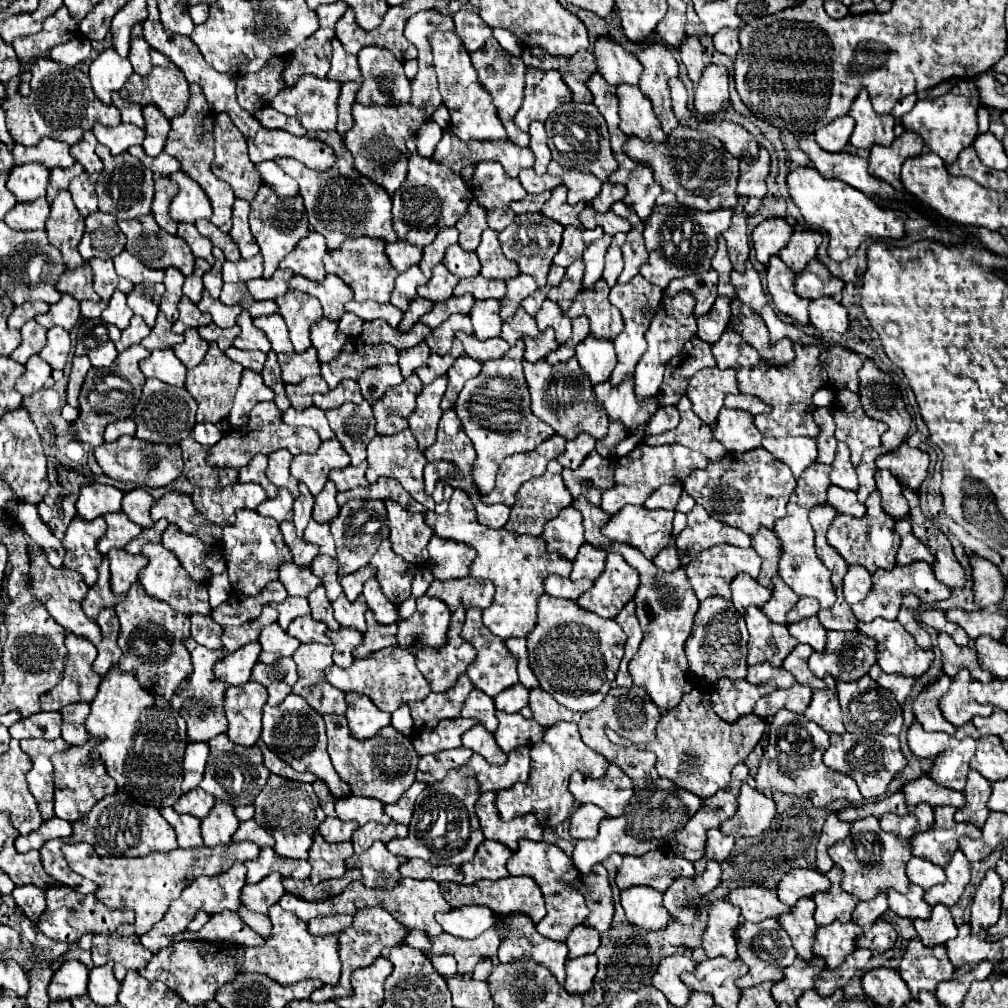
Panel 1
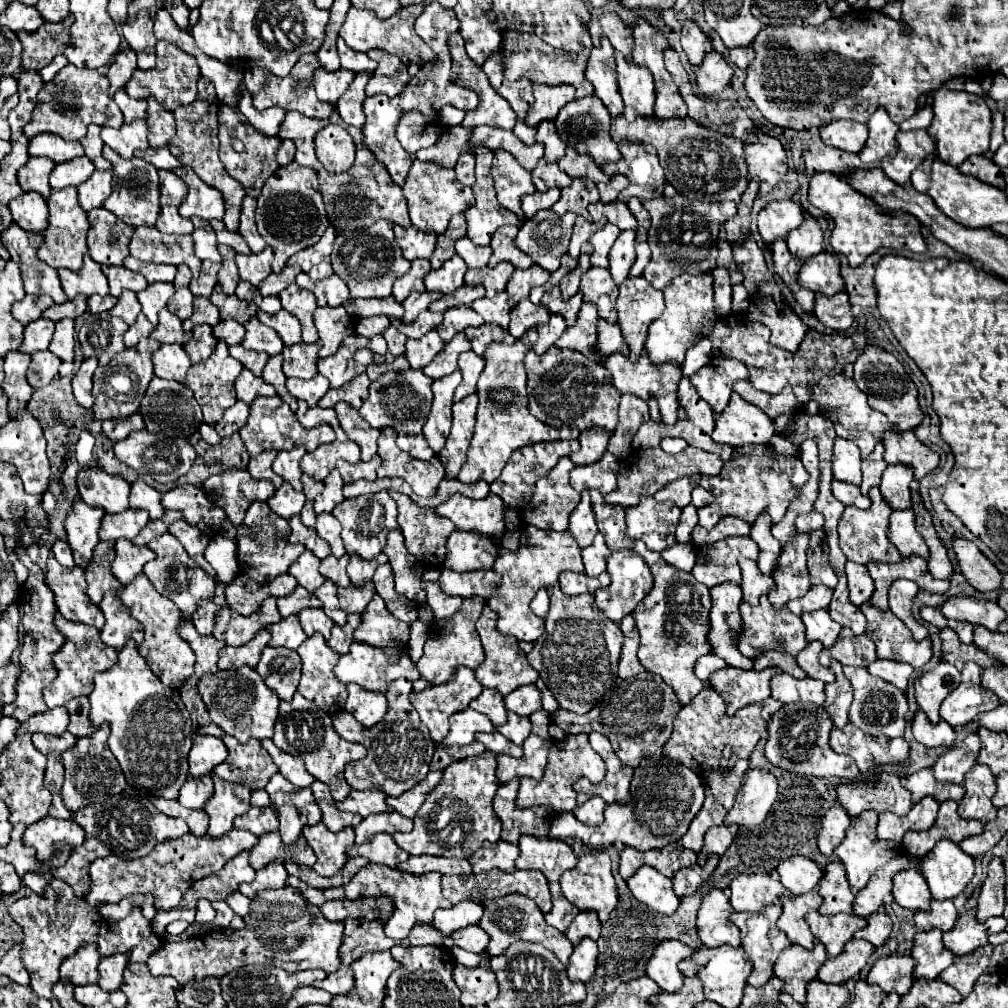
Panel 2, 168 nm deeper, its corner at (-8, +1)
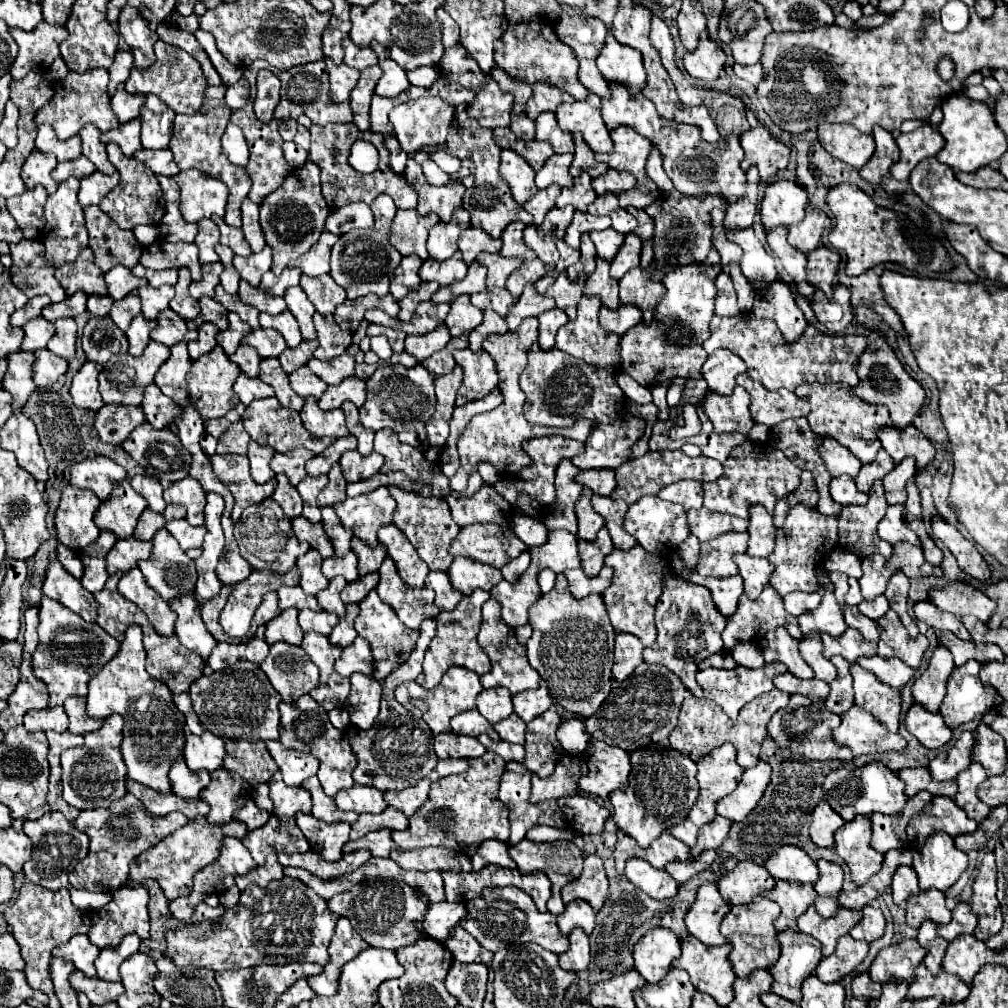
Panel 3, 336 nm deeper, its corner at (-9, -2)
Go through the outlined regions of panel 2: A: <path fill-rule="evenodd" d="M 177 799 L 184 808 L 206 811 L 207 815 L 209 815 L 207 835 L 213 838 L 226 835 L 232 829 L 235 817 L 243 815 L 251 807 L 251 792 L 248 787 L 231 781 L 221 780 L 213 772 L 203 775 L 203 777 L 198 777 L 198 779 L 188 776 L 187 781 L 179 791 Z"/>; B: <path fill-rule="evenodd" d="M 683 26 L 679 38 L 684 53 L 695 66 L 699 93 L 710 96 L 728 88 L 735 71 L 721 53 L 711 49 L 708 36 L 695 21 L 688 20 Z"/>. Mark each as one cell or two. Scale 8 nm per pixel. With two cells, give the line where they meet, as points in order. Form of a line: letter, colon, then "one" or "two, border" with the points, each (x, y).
A: two, border (210, 774), (213, 790), (203, 809)
B: two, border (710, 49), (703, 58), (695, 66)

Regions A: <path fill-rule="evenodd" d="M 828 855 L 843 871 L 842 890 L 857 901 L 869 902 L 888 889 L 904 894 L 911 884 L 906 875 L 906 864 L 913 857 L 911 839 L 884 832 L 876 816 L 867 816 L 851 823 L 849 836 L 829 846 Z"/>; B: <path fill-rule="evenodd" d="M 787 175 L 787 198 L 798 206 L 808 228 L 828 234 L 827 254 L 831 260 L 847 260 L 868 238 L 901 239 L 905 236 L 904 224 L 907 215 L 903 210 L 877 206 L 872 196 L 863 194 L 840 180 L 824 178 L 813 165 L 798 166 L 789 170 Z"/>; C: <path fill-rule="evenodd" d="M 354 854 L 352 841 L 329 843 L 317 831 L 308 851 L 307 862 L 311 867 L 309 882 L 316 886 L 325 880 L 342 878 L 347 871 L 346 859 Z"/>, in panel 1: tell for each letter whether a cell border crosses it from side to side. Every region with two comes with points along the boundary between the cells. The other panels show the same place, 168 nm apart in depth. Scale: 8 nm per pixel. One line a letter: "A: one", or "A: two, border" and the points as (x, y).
A: one
B: one
C: one

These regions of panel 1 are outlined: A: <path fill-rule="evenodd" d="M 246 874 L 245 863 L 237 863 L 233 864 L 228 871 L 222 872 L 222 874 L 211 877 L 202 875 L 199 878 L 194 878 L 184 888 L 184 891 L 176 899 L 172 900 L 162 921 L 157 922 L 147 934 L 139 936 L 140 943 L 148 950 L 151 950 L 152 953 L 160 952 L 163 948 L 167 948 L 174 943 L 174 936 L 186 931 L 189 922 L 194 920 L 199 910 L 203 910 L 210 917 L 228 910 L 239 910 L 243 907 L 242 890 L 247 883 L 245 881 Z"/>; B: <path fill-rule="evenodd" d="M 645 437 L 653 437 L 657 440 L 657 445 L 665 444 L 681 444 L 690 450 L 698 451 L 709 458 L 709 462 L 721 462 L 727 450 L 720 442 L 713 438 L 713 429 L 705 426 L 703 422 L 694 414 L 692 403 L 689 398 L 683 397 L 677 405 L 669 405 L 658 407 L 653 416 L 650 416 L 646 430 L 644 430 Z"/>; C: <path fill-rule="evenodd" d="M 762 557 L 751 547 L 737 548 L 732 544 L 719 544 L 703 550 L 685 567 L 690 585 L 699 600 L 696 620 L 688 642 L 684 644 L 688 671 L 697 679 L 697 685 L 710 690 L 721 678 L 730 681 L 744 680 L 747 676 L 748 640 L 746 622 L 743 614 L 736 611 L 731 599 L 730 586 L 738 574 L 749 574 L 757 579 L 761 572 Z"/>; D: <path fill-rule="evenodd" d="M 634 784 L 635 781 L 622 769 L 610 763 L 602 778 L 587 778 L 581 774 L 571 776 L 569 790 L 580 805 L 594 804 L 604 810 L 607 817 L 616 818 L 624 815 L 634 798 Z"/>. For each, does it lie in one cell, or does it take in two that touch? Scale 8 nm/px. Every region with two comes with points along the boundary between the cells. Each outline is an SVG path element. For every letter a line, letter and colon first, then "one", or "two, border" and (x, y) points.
A: one
B: two, border (675, 405), (679, 416), (678, 423), (672, 429), (658, 434), (654, 438)
C: two, border (730, 601), (719, 595), (714, 595), (699, 602)
D: one

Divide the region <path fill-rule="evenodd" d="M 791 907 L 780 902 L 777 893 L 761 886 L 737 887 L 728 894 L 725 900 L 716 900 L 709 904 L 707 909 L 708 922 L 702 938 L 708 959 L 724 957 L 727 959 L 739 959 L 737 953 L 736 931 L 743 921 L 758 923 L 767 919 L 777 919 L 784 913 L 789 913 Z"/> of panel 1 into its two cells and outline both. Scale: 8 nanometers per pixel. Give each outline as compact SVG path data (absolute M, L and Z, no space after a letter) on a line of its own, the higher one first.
M761 886L737 887L728 894L727 901L740 909L741 919L748 923L777 919L791 911L791 907L780 902L776 892Z
M725 899L710 903L707 912L708 922L702 938L702 948L708 959L719 957L731 961L739 959L736 931L743 923L740 909Z

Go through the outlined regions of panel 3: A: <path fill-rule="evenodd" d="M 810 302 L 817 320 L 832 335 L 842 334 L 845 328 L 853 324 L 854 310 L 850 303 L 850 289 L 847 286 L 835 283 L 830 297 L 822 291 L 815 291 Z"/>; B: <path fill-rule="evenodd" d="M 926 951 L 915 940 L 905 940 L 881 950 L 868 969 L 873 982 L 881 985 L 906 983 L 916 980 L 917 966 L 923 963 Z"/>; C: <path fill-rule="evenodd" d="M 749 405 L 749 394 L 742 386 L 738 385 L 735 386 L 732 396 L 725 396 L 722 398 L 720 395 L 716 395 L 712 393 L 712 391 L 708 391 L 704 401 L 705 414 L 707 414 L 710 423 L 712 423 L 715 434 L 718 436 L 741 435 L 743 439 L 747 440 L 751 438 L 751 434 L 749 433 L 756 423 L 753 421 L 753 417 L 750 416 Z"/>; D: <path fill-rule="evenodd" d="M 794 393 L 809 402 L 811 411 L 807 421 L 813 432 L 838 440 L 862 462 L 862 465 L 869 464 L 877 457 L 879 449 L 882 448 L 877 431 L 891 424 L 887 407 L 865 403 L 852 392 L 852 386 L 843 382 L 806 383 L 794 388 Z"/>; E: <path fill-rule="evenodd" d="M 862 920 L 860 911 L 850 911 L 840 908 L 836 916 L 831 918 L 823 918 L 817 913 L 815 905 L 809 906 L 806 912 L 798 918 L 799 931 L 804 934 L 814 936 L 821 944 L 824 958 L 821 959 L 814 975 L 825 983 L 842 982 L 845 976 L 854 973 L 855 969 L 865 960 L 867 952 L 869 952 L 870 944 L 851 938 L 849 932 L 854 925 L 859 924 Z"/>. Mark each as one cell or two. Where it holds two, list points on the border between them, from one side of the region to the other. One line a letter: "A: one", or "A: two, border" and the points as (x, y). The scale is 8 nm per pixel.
A: one
B: one
C: one
D: one
E: two, border (848, 934), (845, 933), (837, 941), (834, 950), (824, 957)

